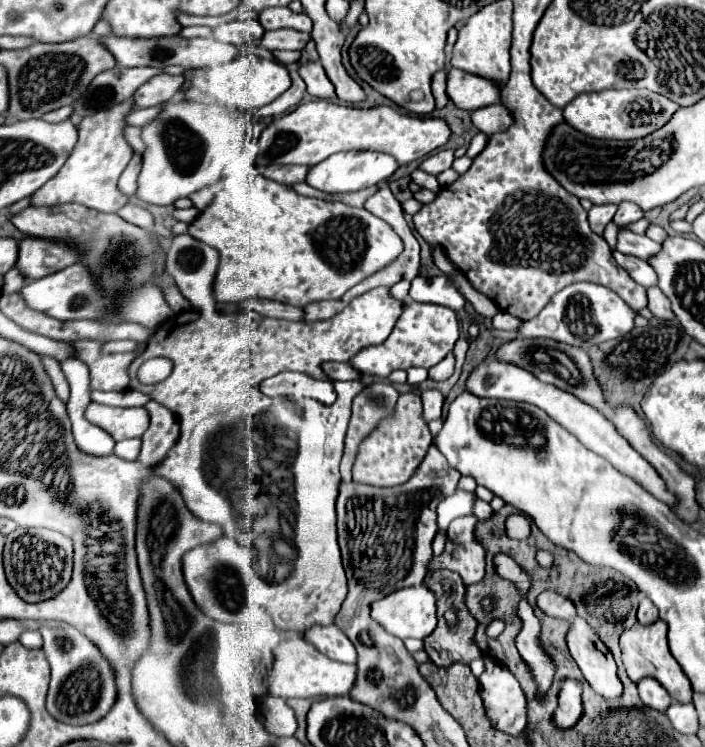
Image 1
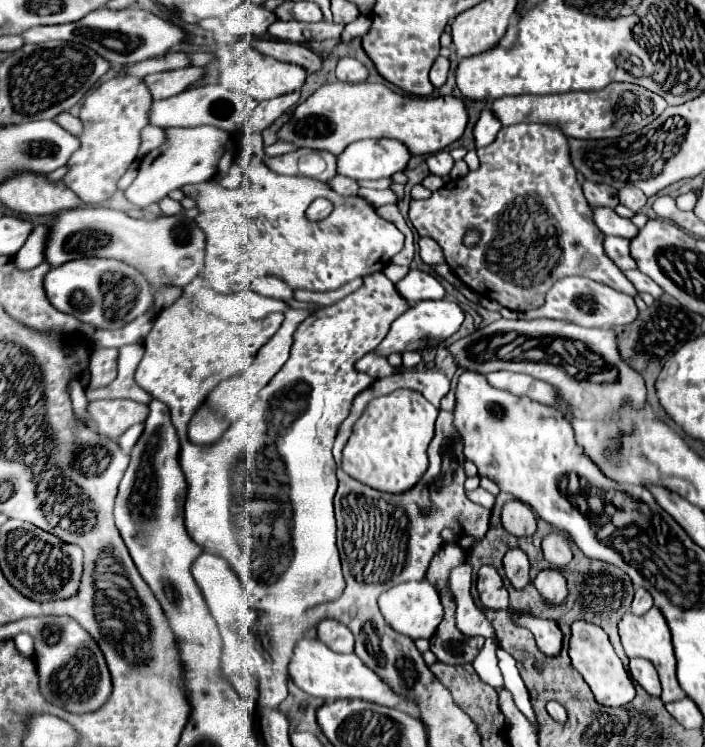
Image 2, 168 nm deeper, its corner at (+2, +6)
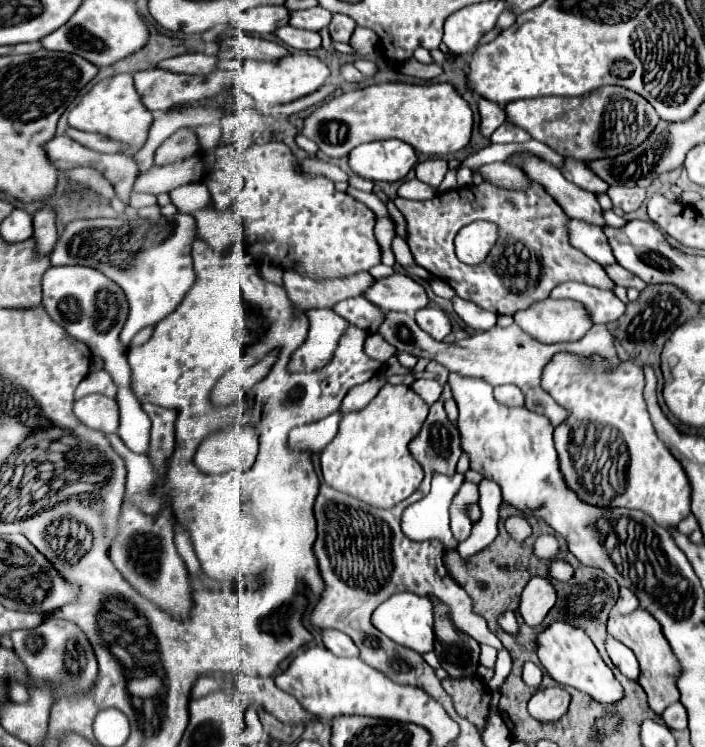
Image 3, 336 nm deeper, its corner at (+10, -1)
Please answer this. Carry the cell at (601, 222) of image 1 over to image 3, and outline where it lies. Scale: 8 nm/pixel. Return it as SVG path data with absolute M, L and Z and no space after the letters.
M567 158L565 166L563 166L563 176L569 182L573 182L575 186L589 190L593 194L603 194L609 188L601 178L593 176L593 172L589 172L589 168L585 168L585 162L577 162L577 160L571 160L571 158Z

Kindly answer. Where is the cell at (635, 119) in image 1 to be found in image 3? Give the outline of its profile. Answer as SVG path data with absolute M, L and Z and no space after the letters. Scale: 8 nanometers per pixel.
M601 86L599 90L593 90L581 98L545 96L545 98L533 98L533 100L515 100L505 106L505 116L507 116L505 118L507 122L523 128L531 138L547 144L561 156L573 158L573 160L597 160L601 156L617 156L621 152L627 152L629 148L639 146L659 122L655 108L647 100L643 100L641 96L621 86Z

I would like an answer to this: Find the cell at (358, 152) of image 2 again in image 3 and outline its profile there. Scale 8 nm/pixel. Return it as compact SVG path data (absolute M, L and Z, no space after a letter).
M401 140L367 142L349 152L349 168L367 180L397 182L415 166L417 154Z

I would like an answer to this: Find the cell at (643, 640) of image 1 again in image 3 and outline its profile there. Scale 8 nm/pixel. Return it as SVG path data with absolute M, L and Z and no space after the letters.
M639 608L637 612L633 612L629 616L619 616L619 614L609 616L607 634L635 652L635 656L637 656L637 660L641 664L641 680L639 680L639 684L647 692L649 706L651 706L651 710L655 714L661 714L669 704L679 700L675 680L677 680L677 672L681 672L681 666L677 664L677 658L673 656L673 650L671 650L669 642L665 640L659 622L647 610Z

